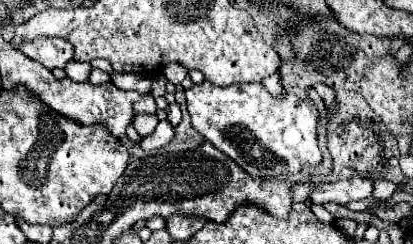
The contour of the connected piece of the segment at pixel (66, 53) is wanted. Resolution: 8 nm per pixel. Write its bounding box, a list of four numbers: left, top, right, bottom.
[20,38,74,68]

